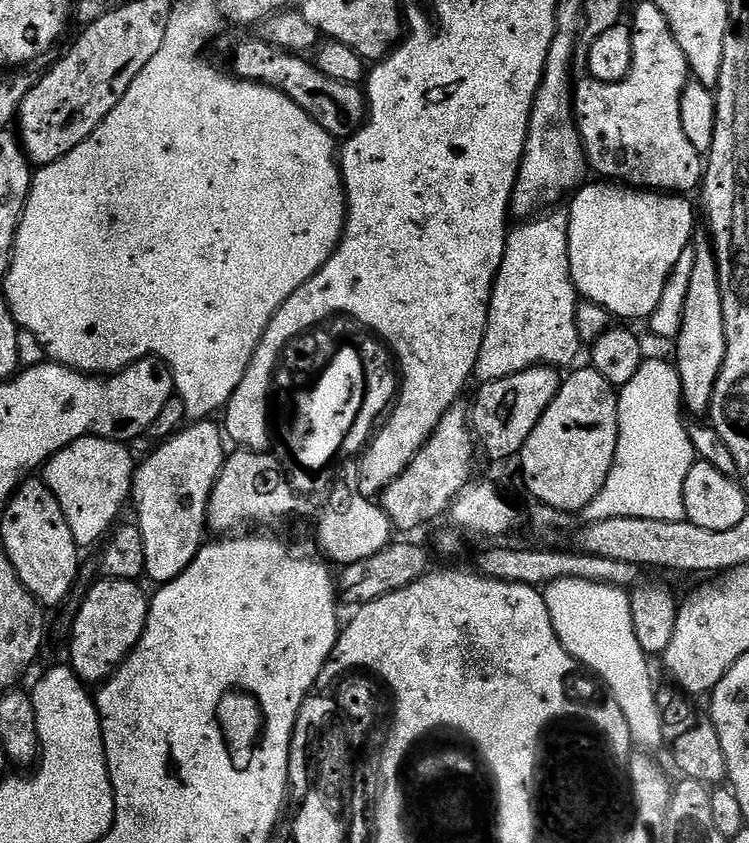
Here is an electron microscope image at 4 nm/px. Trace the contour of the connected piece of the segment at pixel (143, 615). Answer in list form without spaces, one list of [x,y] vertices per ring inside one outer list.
[[[97,579],[97,584],[84,596],[76,621],[72,624],[72,645],[68,652],[72,655],[70,666],[76,677],[85,685],[99,686],[120,667],[142,638],[148,621],[149,593],[144,593],[135,580]]]

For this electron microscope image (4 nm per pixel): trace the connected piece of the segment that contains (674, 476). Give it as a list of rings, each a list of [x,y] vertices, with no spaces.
[[[645,359],[630,382],[618,392],[618,450],[606,486],[586,506],[585,521],[606,518],[654,518],[662,522],[685,519],[686,474],[698,457],[688,437],[682,411],[682,382],[675,363]]]

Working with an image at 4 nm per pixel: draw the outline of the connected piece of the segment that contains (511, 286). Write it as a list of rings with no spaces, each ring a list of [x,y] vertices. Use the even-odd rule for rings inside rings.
[[[564,210],[547,212],[517,223],[520,225],[517,228],[515,225],[508,233],[506,254],[492,287],[486,334],[482,338],[482,350],[476,363],[474,376],[477,381],[505,380],[522,370],[537,366],[575,365],[576,355],[582,351],[576,321],[578,293],[570,274],[568,213]]]

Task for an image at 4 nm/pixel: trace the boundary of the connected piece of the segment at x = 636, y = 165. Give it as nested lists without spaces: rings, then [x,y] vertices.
[[[664,32],[664,44],[652,44],[652,40],[636,40],[634,62],[630,74],[622,82],[607,84],[591,78],[577,83],[572,97],[576,128],[584,143],[584,159],[587,167],[597,172],[597,177],[625,186],[663,192],[665,194],[692,194],[701,187],[705,161],[682,131],[682,90],[688,85],[690,69],[682,46],[674,42],[672,32]]]

